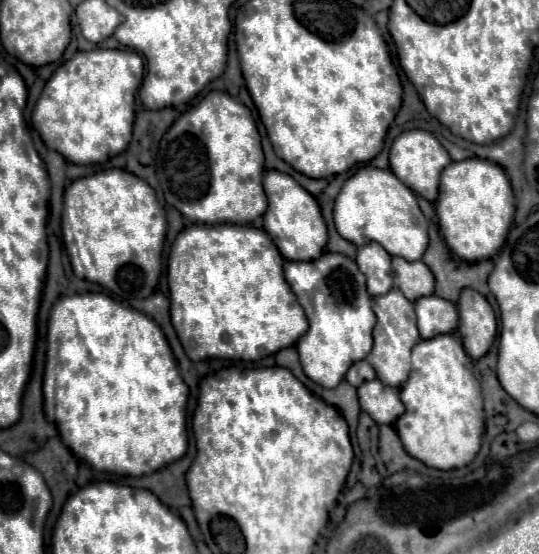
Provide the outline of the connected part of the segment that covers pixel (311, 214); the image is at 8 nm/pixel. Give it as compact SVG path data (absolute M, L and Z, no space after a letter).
M268 170L264 174L264 190L268 196L264 230L278 246L280 254L286 260L294 260L294 262L310 262L312 258L320 258L328 242L328 230L314 196L308 194L290 174L278 170Z

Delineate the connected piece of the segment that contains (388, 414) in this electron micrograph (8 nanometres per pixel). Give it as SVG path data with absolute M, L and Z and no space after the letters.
M378 378L362 382L358 388L360 408L372 416L378 424L394 424L400 414L404 414L404 404L400 402L398 390L382 384Z

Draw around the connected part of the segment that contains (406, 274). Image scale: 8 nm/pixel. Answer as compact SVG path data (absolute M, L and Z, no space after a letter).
M392 258L394 286L410 300L430 296L434 292L434 274L424 262L408 262L404 258Z

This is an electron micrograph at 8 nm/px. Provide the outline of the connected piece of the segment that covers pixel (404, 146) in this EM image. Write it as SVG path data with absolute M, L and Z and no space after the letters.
M408 130L408 132L402 132L394 140L394 144L390 148L390 170L412 192L424 196L430 202L436 202L440 172L444 170L444 166L448 166L448 162L450 162L450 156L448 156L446 148L430 132L426 132L426 130Z

